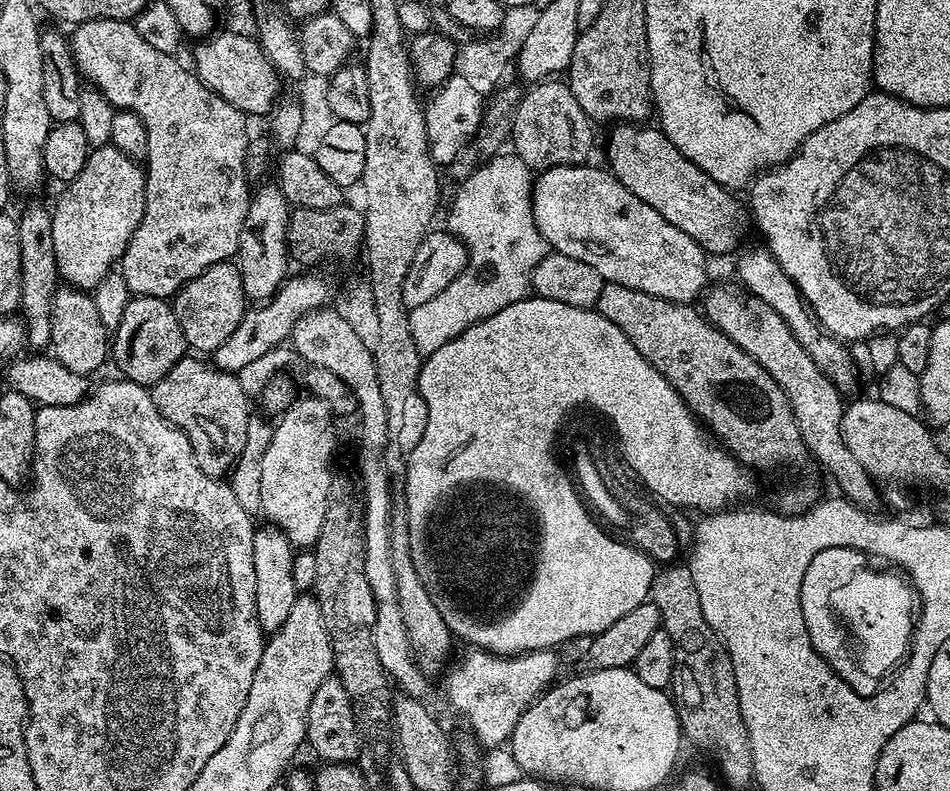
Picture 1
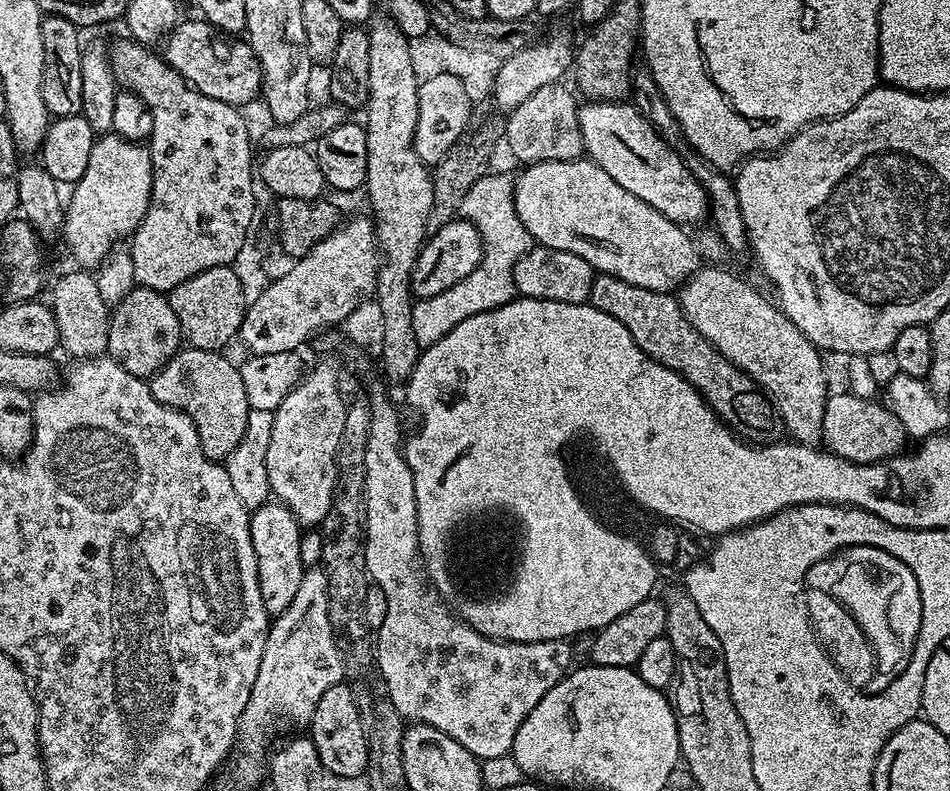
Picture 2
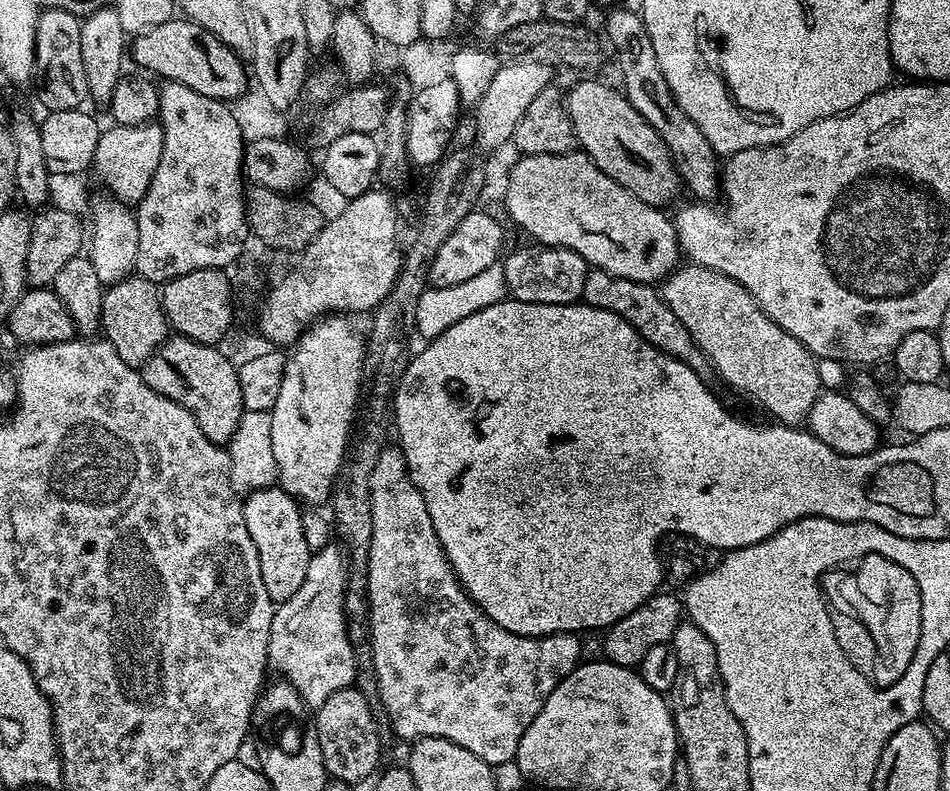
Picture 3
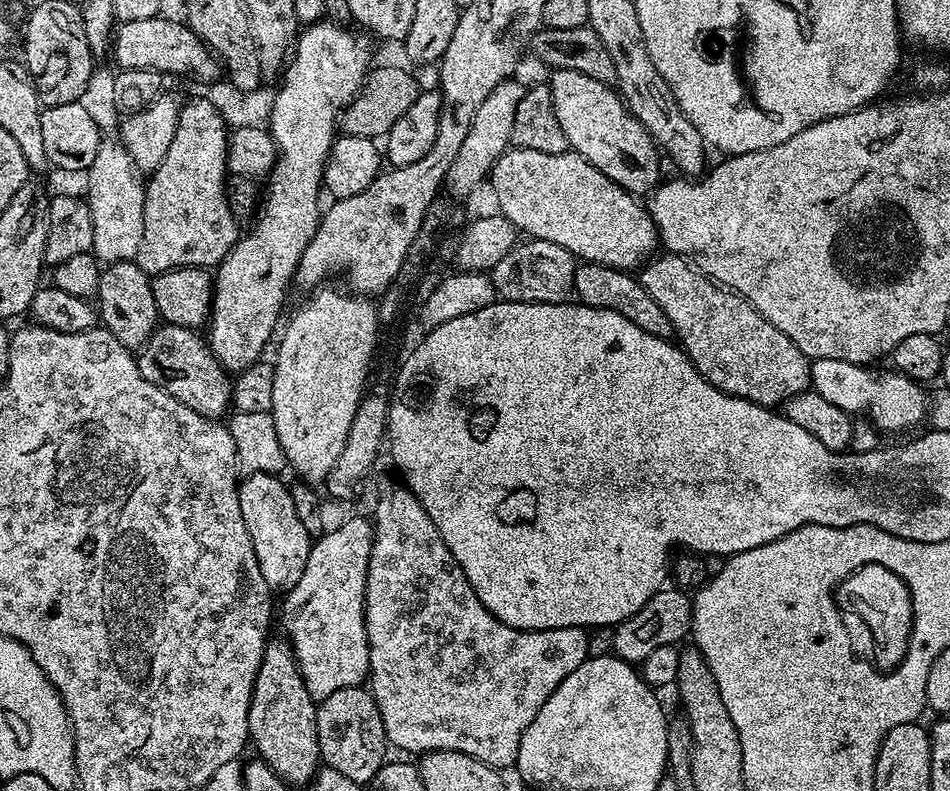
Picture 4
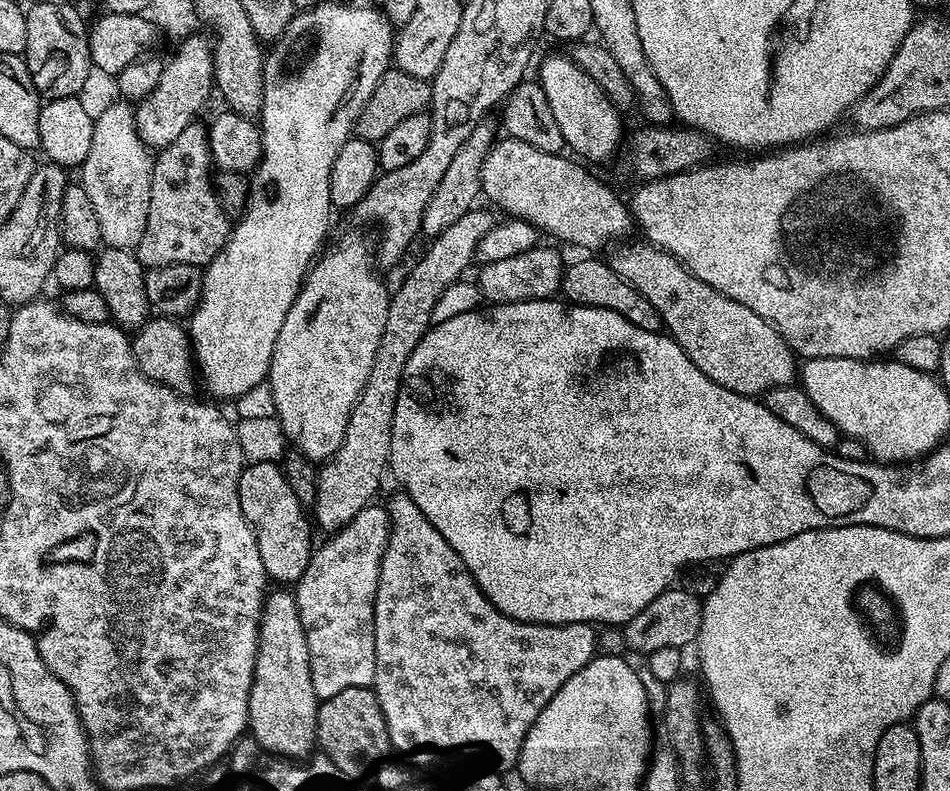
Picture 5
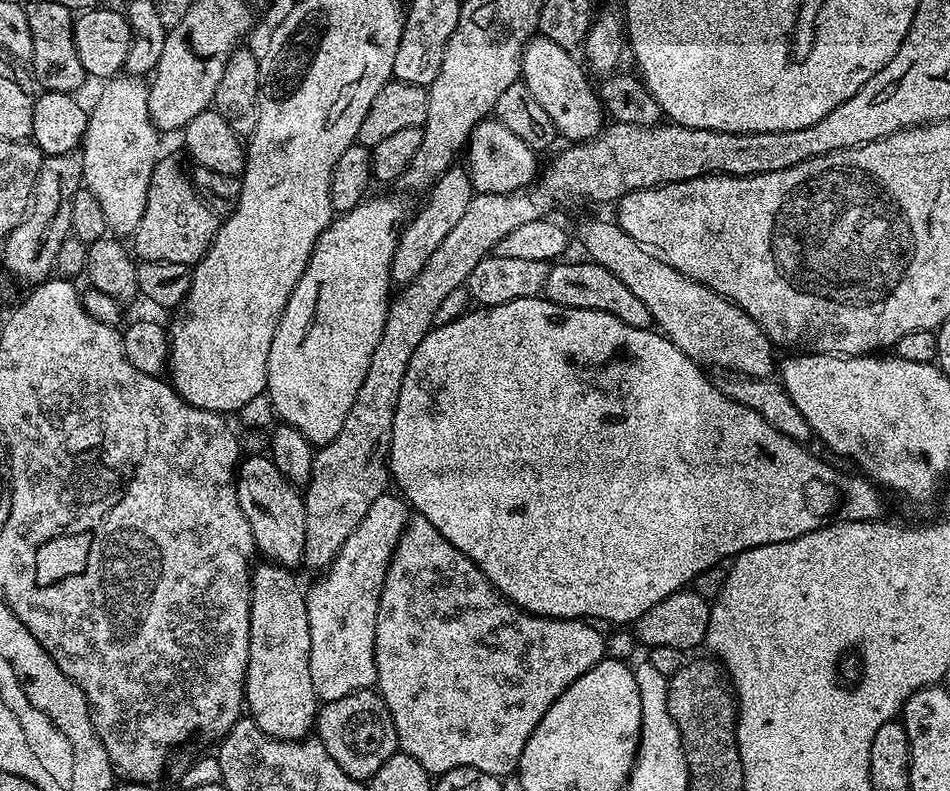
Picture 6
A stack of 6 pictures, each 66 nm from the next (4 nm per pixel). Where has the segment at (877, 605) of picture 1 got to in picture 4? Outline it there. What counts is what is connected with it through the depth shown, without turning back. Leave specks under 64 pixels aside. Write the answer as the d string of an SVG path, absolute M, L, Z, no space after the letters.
M867 564L841 580L834 595L853 652L861 658L872 656L873 665L881 669L896 669L912 637L912 595L906 582L886 566Z

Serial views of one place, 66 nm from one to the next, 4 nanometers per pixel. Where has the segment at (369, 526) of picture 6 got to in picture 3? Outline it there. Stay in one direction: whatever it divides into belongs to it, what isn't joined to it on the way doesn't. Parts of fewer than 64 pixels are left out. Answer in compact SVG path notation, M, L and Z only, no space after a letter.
M329 546L312 553L301 588L275 605L270 622L269 665L276 667L280 671L277 673L298 690L309 710L320 708L330 694L356 683L357 649L348 637L350 624L344 610L350 564L345 553L337 548Z

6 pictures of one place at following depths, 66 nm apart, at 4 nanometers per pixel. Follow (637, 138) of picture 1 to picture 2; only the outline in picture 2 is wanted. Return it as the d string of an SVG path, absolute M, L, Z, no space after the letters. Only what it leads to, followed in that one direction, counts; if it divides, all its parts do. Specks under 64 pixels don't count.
M588 100L580 104L578 122L582 126L582 138L584 139L584 151L587 159L593 160L618 186L630 190L634 198L642 198L646 206L654 206L658 214L670 218L676 224L689 226L696 224L700 219L709 215L708 195L704 192L703 186L698 178L688 168L688 161L682 155L676 153L673 145L664 141L664 137L636 108L632 102L617 102L615 100Z

